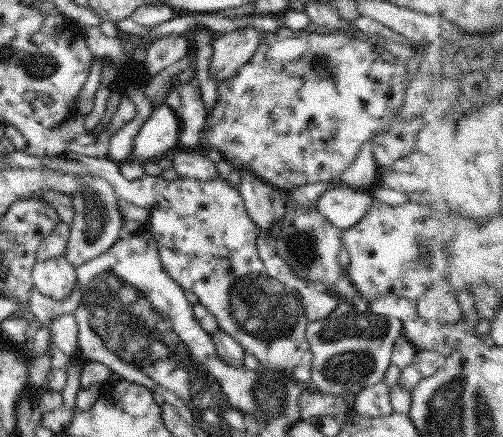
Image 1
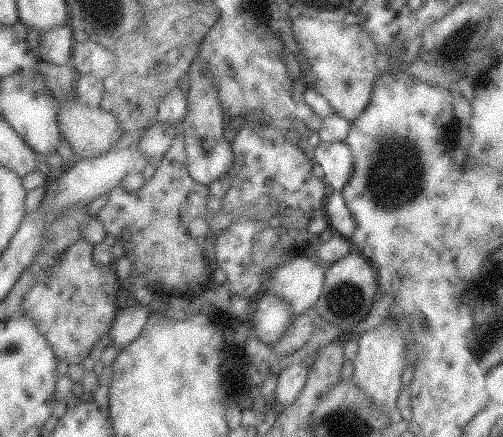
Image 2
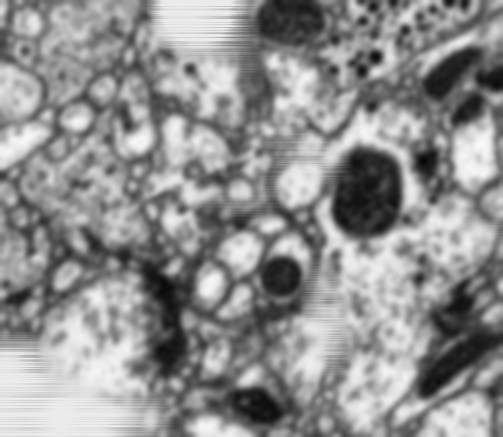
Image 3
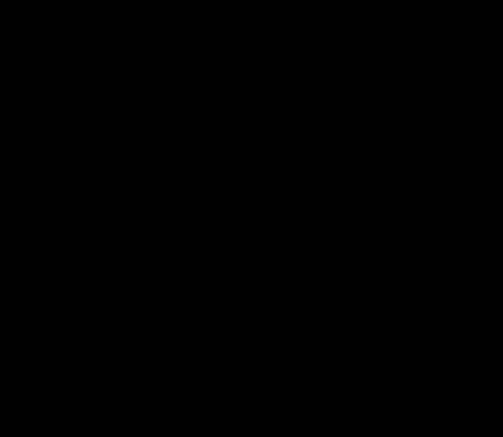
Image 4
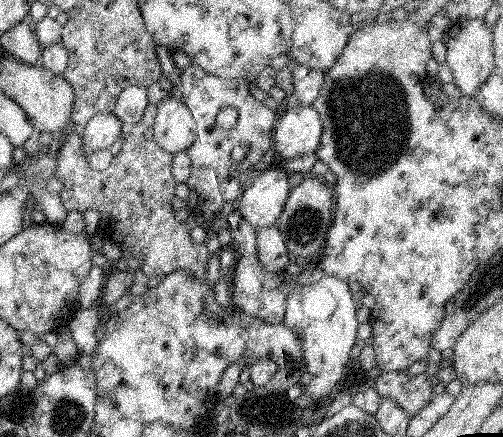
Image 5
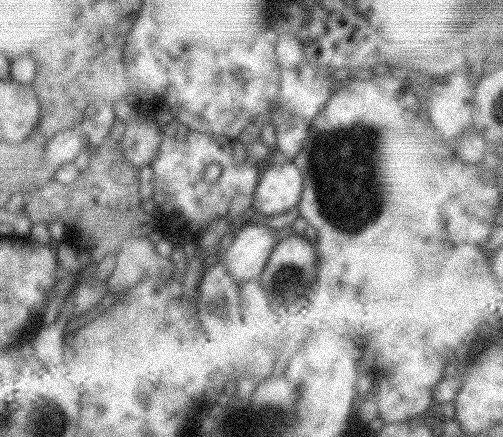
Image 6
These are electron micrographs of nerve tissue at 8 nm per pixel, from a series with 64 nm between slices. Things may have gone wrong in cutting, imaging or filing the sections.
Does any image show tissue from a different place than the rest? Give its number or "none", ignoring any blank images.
1

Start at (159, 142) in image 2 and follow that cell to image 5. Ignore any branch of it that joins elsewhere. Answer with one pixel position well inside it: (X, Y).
(103, 130)

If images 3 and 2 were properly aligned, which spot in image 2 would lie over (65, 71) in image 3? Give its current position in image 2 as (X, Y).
(133, 101)

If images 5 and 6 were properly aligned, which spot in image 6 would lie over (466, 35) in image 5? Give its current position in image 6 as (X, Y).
(450, 92)

